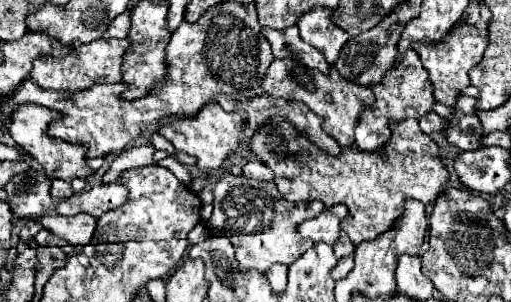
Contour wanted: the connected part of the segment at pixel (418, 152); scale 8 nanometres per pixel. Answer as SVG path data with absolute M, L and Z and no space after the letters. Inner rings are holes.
M280 119L262 125L252 137L250 147L260 161L274 171L274 183L288 201L306 203L316 199L326 207L344 203L348 207L348 217L342 221L342 229L356 245L390 231L402 217L408 199L430 205L444 195L448 185L448 171L442 163L440 147L430 135L422 133L418 119L406 119L392 125L392 137L386 143L388 161L346 147L338 157L332 157L300 135L288 121Z

